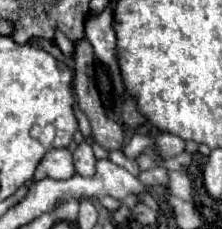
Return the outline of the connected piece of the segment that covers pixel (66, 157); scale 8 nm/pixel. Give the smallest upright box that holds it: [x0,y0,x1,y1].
[34,148,76,180]

